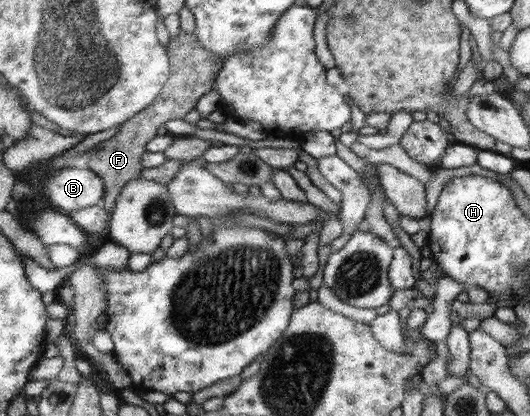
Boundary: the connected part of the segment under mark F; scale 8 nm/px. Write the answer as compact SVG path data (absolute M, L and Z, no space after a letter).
M180 29L178 35L169 37L167 47L172 74L169 75L157 98L139 114L123 122L113 137L93 147L92 153L83 163L83 166L100 176L104 183L104 197L100 199L99 204L106 211L108 219L116 197L123 190L124 185L140 175L141 156L146 152L147 142L162 131L165 121L182 119L189 110L195 108L200 97L213 87L216 74L221 69L223 59L205 49L194 33Z

